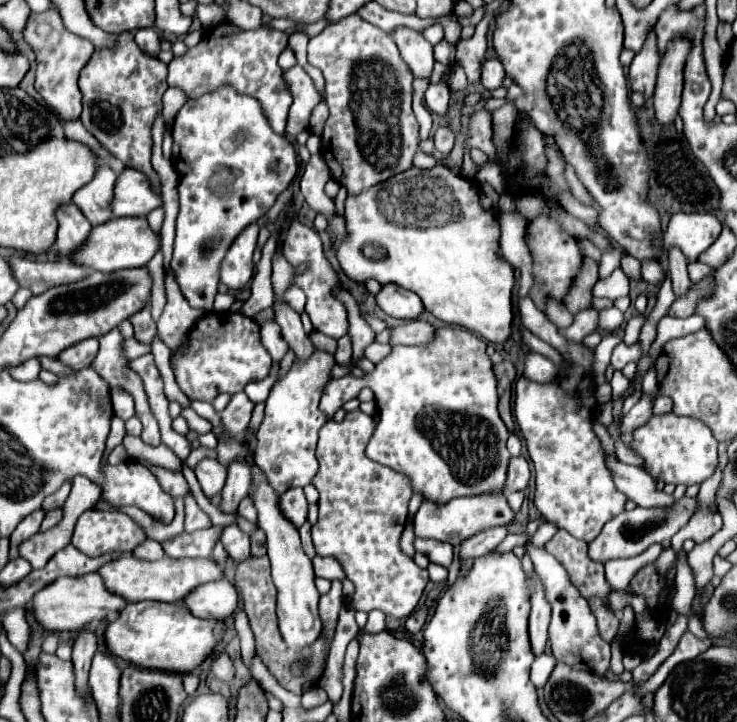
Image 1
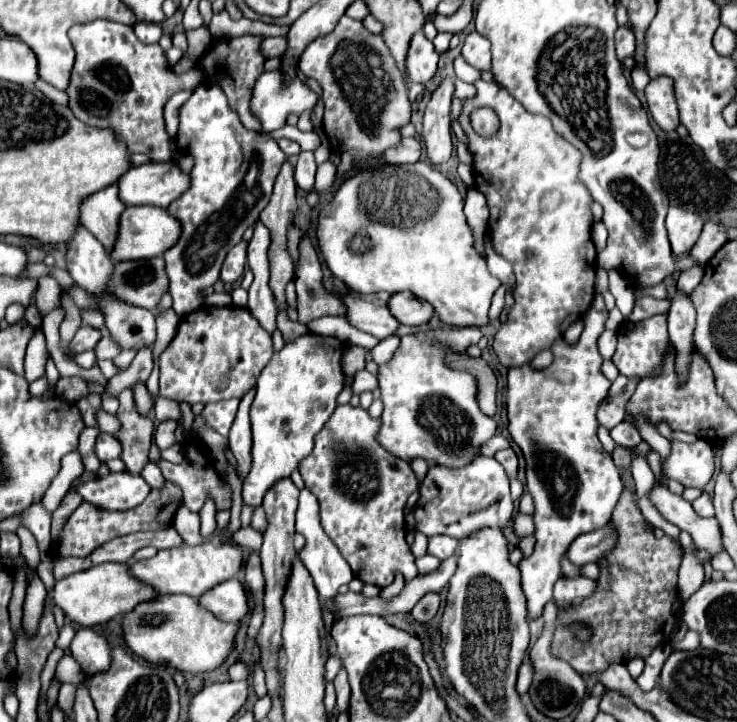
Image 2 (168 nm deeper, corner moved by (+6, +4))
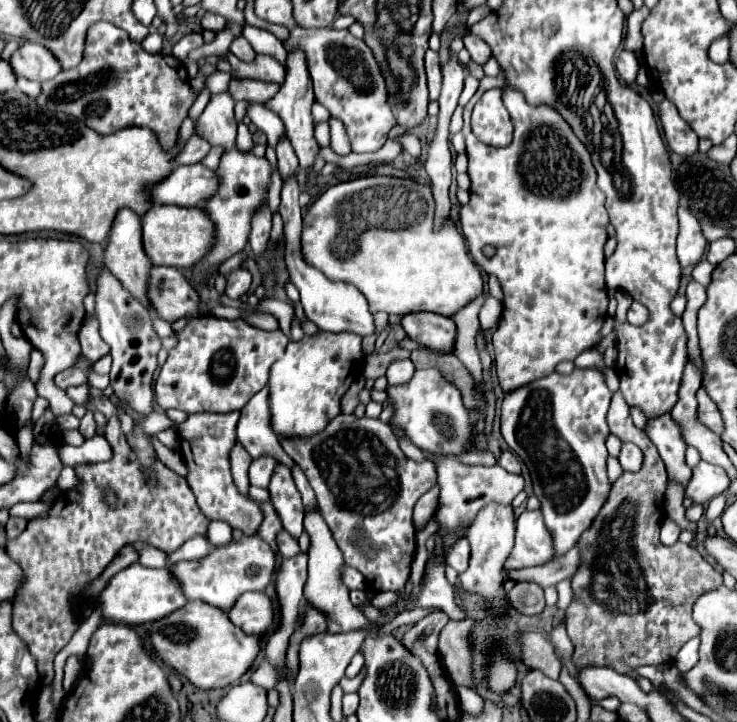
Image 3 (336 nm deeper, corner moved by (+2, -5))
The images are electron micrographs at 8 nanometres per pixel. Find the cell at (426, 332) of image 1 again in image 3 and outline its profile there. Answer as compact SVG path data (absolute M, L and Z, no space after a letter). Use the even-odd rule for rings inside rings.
M296 178L286 180L282 188L282 204L280 204L280 216L284 220L284 256L286 256L286 266L290 272L290 282L300 292L300 302L304 306L308 320L312 320L320 330L326 330L326 332L354 332L358 336L374 334L376 332L374 316L372 312L368 312L366 298L354 286L328 280L320 270L316 270L304 260L302 246L300 246L302 208L298 204L298 196L300 196L300 186Z

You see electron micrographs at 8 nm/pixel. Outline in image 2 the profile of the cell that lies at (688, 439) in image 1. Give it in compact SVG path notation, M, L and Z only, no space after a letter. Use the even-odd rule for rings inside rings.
M702 439L694 445L672 441L672 453L664 463L664 471L670 479L680 481L684 487L704 489L714 475L712 447Z

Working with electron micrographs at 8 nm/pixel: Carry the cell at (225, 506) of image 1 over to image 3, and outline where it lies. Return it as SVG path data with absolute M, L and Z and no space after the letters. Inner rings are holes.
M264 386L244 408L236 428L238 442L255 459L263 455L272 456L277 461L294 468L292 458L282 450L276 434L270 428L270 410L268 410L268 386Z

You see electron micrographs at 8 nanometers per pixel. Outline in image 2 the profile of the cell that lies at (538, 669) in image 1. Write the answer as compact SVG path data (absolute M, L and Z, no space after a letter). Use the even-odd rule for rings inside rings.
M526 659L526 661L520 665L520 669L518 669L518 683L516 683L516 691L524 697L524 695L526 695L526 691L528 691L528 687L530 687L530 683L532 683L532 665L530 665L530 661Z

